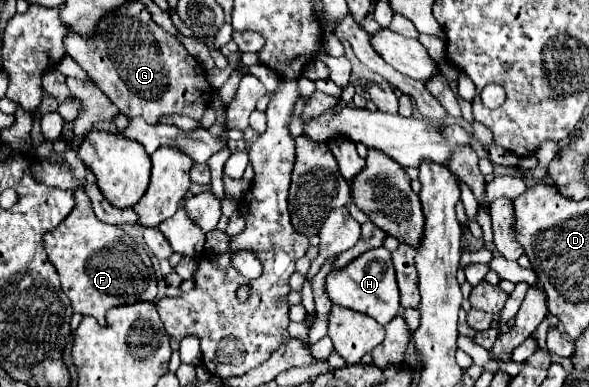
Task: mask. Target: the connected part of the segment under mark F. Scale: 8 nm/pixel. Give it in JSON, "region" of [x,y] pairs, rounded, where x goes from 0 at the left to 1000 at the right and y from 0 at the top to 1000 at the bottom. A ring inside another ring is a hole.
{"region":[[[129,488],[129,540],[85,602],[75,607],[81,669],[102,711],[109,757],[122,798],[139,814],[156,814],[177,840],[183,798],[231,778],[265,773],[265,716],[241,607],[217,607],[207,587],[173,576],[153,530],[143,488]],[[214,633],[214,638],[204,638]]]}

